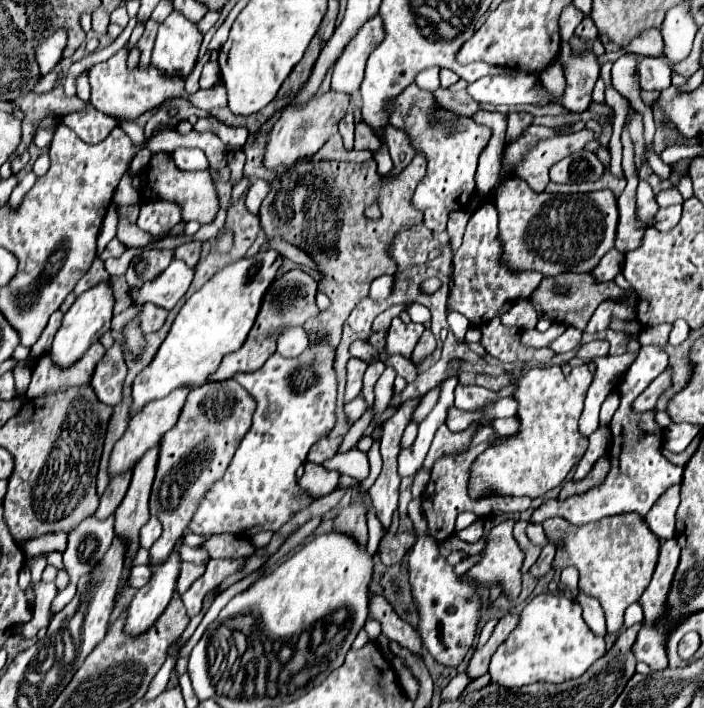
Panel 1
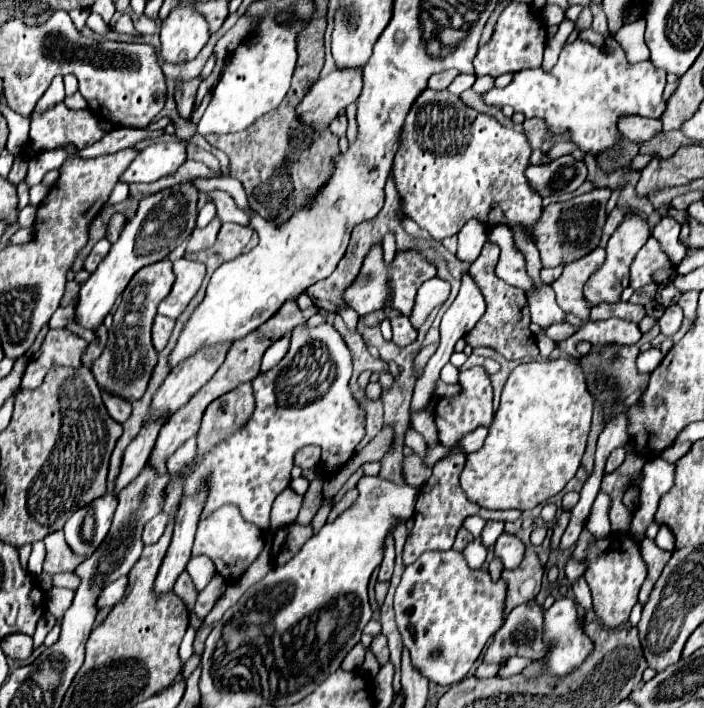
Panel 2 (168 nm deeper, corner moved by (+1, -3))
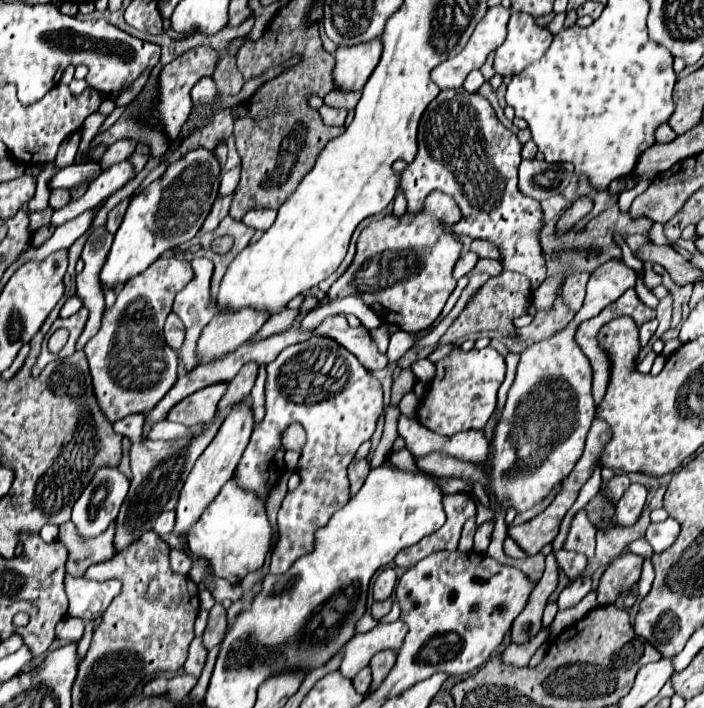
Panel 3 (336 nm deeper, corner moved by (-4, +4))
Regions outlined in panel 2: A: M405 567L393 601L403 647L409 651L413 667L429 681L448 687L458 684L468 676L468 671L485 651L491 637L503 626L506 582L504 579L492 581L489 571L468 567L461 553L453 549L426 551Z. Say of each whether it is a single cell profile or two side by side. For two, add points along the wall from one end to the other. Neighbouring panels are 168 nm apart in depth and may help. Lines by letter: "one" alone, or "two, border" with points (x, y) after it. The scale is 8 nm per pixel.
A: one

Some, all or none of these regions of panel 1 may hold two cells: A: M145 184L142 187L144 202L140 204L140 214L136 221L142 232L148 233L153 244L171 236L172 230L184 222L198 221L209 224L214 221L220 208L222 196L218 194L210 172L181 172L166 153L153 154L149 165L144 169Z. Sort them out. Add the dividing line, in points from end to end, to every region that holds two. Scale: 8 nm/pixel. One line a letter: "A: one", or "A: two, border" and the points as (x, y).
A: two, border (144, 202), (152, 199), (175, 201), (181, 208), (181, 218), (183, 220)

